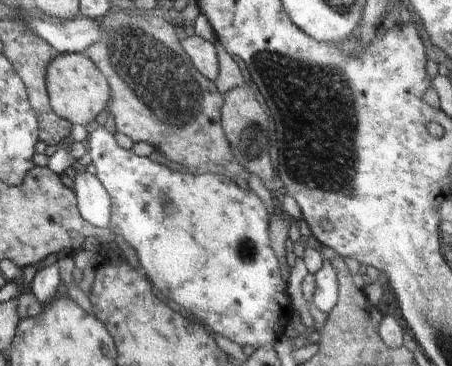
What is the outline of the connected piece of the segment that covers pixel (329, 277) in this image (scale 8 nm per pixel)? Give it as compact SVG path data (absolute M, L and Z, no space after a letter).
M324 259L321 268L314 274L316 285L310 304L321 312L329 312L338 301L338 276L335 267Z

